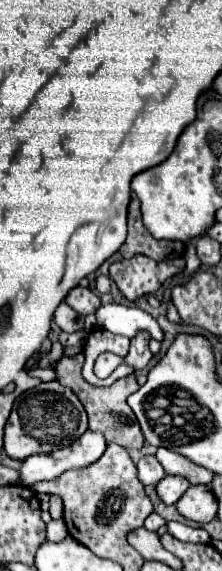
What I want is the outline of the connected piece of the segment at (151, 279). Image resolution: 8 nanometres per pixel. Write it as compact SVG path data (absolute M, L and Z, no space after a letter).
M138 254L130 260L120 260L110 264L110 278L116 282L118 290L126 300L136 302L146 294L158 292L168 278L172 278L182 270L184 270L182 258L156 262L148 256Z

